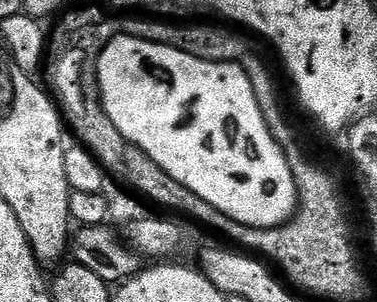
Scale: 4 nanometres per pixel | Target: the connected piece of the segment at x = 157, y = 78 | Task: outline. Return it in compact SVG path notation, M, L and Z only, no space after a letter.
M122 33L118 38L110 37L108 44L98 54L95 65L101 103L111 124L115 124L115 128L119 128L119 132L130 146L138 146L144 154L151 156L151 160L155 160L155 164L159 164L159 168L163 168L163 172L167 172L167 176L179 180L179 184L183 184L185 190L195 192L195 196L207 200L207 204L211 204L211 208L219 208L219 212L231 216L231 220L244 226L253 226L256 230L269 230L272 226L281 226L296 214L297 185L289 168L288 157L282 150L280 141L269 131L267 120L259 108L259 100L255 100L251 80L246 76L245 69L238 63L208 62L182 50L176 50L158 42L149 42L145 38L132 38Z

